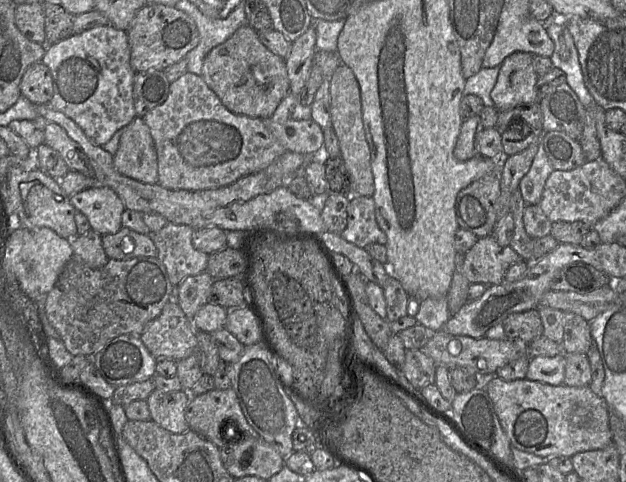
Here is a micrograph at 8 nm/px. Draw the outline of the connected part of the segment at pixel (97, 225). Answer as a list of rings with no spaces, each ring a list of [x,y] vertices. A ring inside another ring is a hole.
[[[93,185],[69,197],[74,208],[86,216],[91,230],[101,236],[117,233],[123,226],[123,201],[110,187]]]

